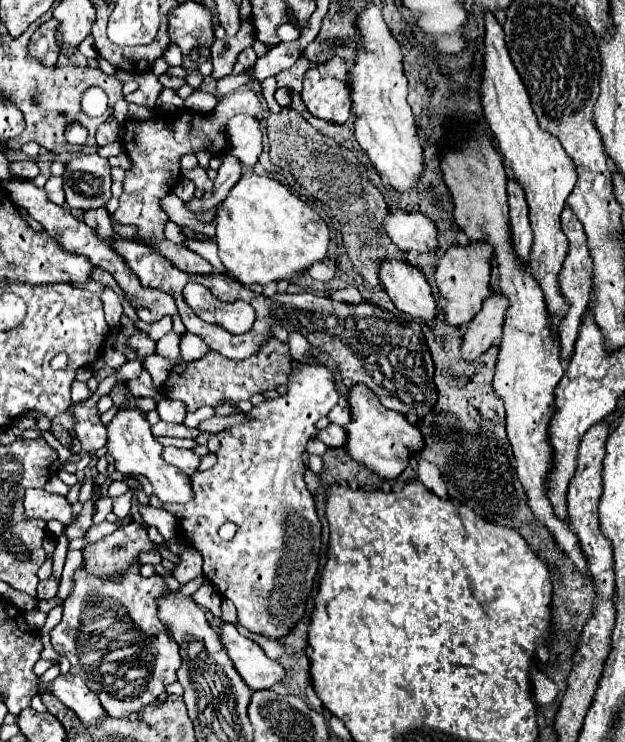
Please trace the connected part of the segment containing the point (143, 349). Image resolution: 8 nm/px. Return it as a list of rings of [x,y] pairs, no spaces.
[[[145,331],[133,333],[133,335],[127,339],[127,345],[129,345],[131,349],[135,349],[139,357],[143,357],[143,355],[153,355],[153,353],[155,353],[155,341],[153,341]]]

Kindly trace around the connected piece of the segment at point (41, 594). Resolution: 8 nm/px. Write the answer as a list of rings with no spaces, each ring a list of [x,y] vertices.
[[[49,577],[45,581],[39,581],[39,585],[37,585],[37,597],[39,599],[53,599],[57,595],[57,587],[59,587],[59,583],[53,577]]]

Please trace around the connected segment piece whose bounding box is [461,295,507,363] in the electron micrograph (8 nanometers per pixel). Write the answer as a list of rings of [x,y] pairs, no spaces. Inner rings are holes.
[[[489,295],[483,303],[483,309],[473,317],[469,323],[463,343],[461,343],[461,359],[463,361],[475,361],[479,355],[483,355],[495,339],[501,337],[501,325],[503,325],[503,309],[507,309],[507,299],[499,295]]]

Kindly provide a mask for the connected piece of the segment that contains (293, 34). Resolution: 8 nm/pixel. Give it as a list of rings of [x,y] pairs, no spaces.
[[[300,21],[297,25],[285,23],[277,28],[277,35],[279,37],[284,36],[283,42],[294,41],[299,38],[299,29],[305,27],[308,21]]]

